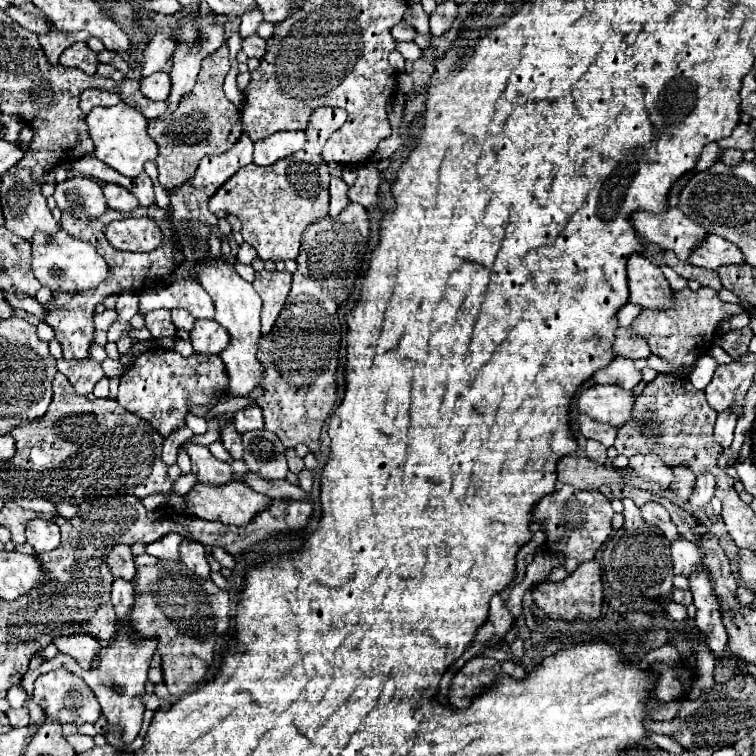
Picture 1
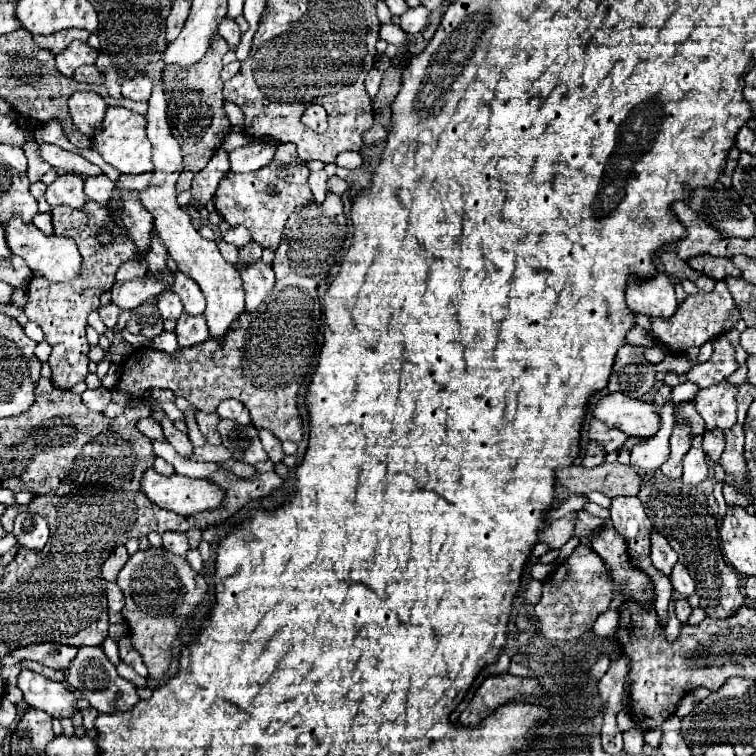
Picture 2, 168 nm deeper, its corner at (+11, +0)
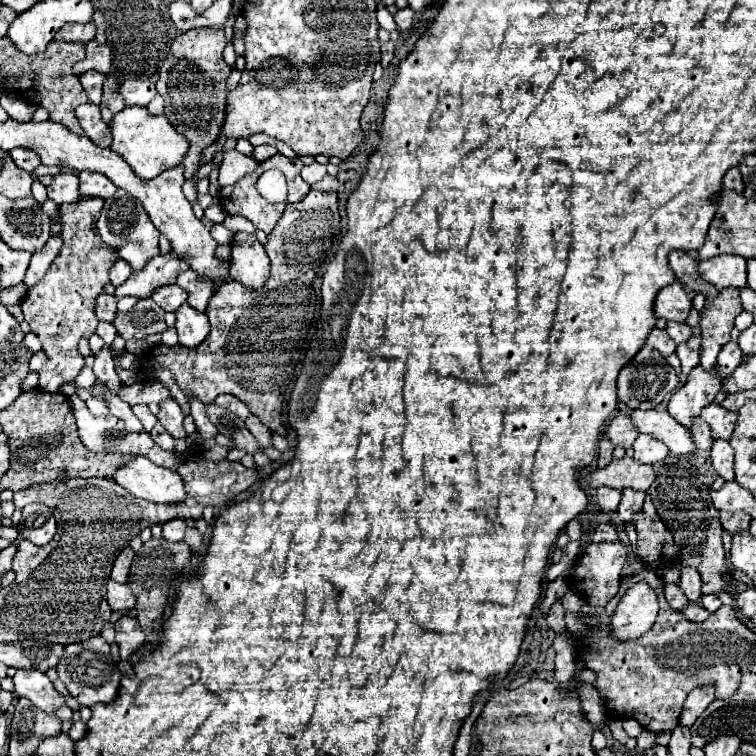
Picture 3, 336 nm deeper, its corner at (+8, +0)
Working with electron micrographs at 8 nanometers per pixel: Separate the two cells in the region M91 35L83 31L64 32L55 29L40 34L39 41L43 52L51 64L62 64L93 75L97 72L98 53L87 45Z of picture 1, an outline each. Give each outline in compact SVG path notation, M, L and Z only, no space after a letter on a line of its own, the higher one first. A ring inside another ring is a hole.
M52 28L44 34L40 34L39 41L49 62L56 65L59 64L59 58L66 48L72 46L74 42L87 41L90 37L91 35L84 34L83 31L74 33L58 31Z
M87 41L74 42L62 52L59 63L67 68L76 68L93 75L97 72L98 53L89 48Z

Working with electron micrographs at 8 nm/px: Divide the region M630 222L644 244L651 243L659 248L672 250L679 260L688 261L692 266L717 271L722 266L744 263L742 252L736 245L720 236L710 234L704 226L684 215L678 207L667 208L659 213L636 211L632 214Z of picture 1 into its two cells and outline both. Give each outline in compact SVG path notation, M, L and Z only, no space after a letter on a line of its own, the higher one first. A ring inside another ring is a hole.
M678 207L659 213L636 211L630 222L644 244L672 250L683 262L688 261L692 251L710 235L704 226L693 222Z
M710 234L707 240L700 243L692 255L688 257L688 263L707 270L715 270L727 265L742 265L743 255L740 249L732 242Z

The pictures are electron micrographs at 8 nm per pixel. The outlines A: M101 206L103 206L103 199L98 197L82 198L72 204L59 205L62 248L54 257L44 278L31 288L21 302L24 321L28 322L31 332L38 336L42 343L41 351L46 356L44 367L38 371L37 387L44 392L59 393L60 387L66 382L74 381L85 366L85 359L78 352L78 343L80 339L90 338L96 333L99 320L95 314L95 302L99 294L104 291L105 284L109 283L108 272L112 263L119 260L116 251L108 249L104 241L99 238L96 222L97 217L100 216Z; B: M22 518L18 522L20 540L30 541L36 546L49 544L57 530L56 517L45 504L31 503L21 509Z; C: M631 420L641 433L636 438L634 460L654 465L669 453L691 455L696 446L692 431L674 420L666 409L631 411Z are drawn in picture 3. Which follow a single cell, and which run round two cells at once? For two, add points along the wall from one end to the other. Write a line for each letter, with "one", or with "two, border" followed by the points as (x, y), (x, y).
A: one
B: one
C: two, border (641, 433), (647, 433), (658, 439), (669, 452)

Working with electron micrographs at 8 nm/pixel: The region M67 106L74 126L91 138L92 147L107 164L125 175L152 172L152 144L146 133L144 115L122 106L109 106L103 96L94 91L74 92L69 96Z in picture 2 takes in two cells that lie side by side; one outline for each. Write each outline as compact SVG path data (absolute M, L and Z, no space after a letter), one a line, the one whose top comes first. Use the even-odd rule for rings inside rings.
M94 91L74 92L69 96L67 106L74 126L90 138L94 129L99 128L109 107L103 96Z
M110 105L99 128L94 129L91 143L107 164L125 175L152 172L152 144L146 133L146 120L142 114L122 106Z

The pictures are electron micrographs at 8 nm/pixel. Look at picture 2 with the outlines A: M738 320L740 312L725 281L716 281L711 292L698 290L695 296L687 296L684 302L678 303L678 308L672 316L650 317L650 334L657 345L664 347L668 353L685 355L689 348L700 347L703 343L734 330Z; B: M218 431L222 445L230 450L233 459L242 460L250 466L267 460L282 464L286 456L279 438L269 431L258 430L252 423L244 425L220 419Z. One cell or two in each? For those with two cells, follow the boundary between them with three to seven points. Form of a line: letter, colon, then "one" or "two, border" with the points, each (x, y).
A: one
B: two, border (258, 430), (258, 437), (269, 459)

